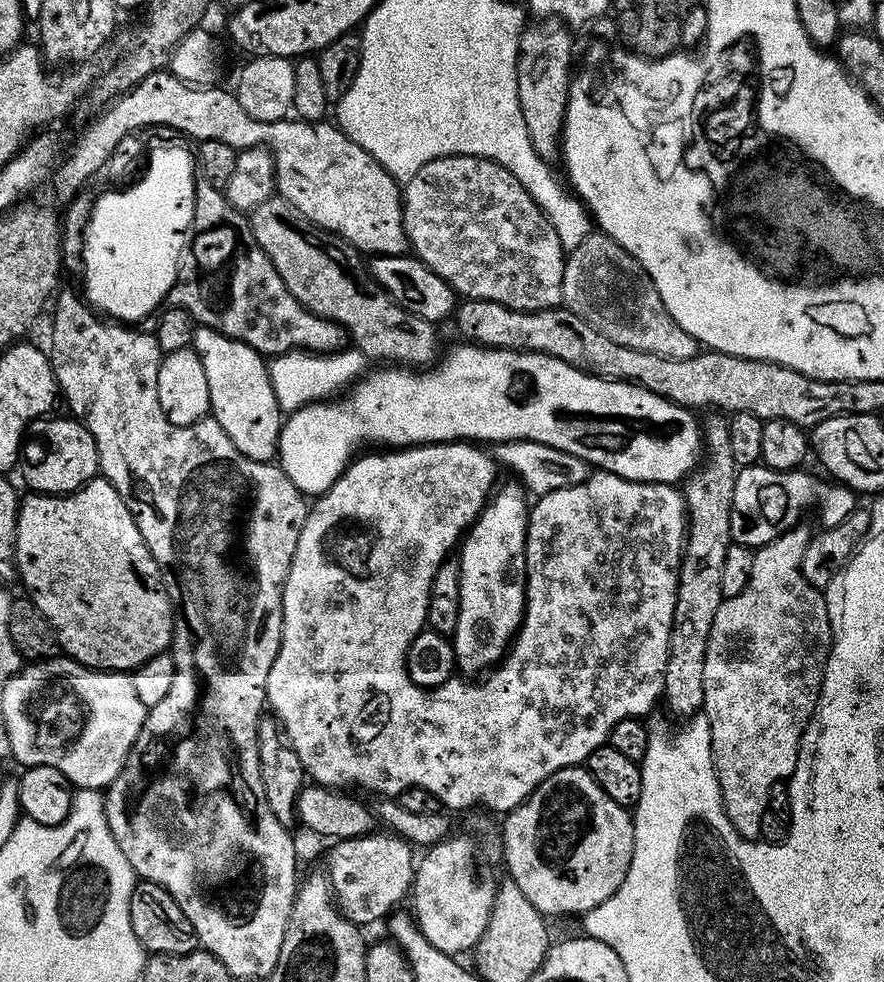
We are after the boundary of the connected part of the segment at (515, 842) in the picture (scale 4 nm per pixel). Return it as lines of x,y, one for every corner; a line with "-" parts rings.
577,766
558,770
554,774
550,774
550,778
542,781
513,812
507,813
503,817
504,860
508,863
507,875
514,882
518,882
518,890
522,890
522,894
526,894
526,898
530,898
533,906
545,917
564,916
567,912
583,914
594,910
599,904
606,902
606,898
610,898
610,894
614,894
618,890
618,886
622,886
622,882
626,878
626,870
630,870
630,858
634,854
633,819
633,813
629,809
618,806
618,802
614,802
614,798
609,798
606,790
602,790
602,786
598,786
598,782
594,782
594,778
588,773
587,767

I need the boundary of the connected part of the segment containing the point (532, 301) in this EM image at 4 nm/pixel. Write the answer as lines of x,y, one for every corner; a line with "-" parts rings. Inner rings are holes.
481,156
434,158
406,181
402,188
404,229
416,259
456,291
457,297
502,302
514,310
533,312
555,308
563,301
562,274
566,250
530,194
498,162

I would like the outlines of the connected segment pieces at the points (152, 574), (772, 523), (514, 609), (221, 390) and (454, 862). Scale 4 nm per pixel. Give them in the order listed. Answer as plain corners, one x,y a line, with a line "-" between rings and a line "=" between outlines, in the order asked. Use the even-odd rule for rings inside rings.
93,478
87,480
86,483
78,490
73,492
65,492
63,494
45,494
42,492
32,492
28,494
28,497
23,497
20,500
20,509
16,515
16,555
14,557
14,572
22,583
28,587
26,592
27,599
34,602
34,606
38,606
38,610
42,610
42,614
46,614
46,618
52,624
52,629
56,631
56,637
60,643
63,655
65,657
77,660
79,664
85,664
88,668
99,668
101,670
107,670
110,672
128,672
129,670
135,670
144,664
150,658
154,658
159,652
165,651
172,643
172,603
168,597
168,592
164,589
164,583
162,582
162,574
160,573
160,567
158,562
154,562
154,558
150,554
150,550
146,546
146,542
142,542
142,534
138,534
138,526
134,522
134,518
130,514
130,510
126,510
126,502
122,502
122,498
118,498
118,490
114,490
114,486
110,486
110,482
103,478
=
763,463
751,464
749,468
740,468
734,482
734,502
730,510
730,530
737,544
745,544
753,550
764,544
774,542
782,533
797,527
804,511
815,502
820,507
820,524
823,527
838,526
846,514
858,507
857,493
839,482
828,482
825,488
816,492
816,480
805,470
779,472
765,468
=
501,483
491,493
479,518
468,529
458,548
460,609
458,626
450,639
456,666
461,673
483,673
499,664
524,623
527,590
524,543
530,504
524,501
525,489
519,483
513,483
=
203,326
197,327
192,347
198,358
202,358
202,366
206,369
212,403
210,412
218,426
226,430
230,442
234,442
236,449
246,454
246,458
271,461
280,446
282,411
275,398
265,357
241,340
=
452,834
438,844
429,847
424,857
419,857
412,877
412,890
410,904
416,907
414,919
422,930
422,934
439,952
461,954
467,950
475,949
482,938
486,926
490,922
490,914
496,897
498,875
492,869
492,860
484,849
484,840
480,836
457,836

